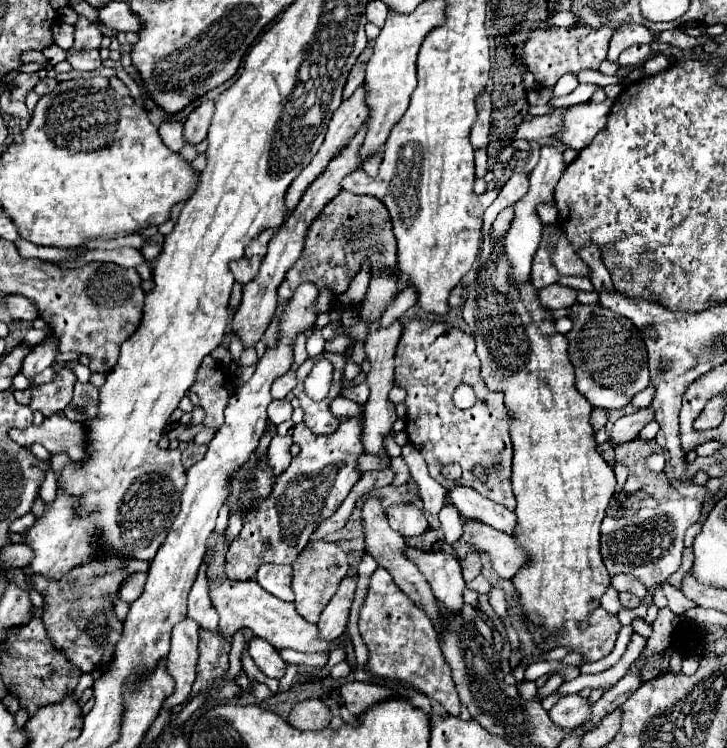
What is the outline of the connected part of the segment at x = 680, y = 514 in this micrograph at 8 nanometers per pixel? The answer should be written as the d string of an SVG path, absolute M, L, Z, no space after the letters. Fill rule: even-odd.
M695 497L665 501L657 509L641 509L633 517L603 519L603 563L609 575L635 575L647 589L665 583L681 567L685 531L701 517L703 503Z

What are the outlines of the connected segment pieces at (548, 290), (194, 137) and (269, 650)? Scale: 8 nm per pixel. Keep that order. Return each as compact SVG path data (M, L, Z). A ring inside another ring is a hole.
M549 285L545 289L539 291L539 299L543 303L543 307L547 309L561 309L561 307L571 307L575 301L577 301L577 293L575 289L571 287L565 287L565 285Z
M205 101L201 103L185 121L185 129L183 129L183 139L185 143L201 143L207 137L207 129L213 117L213 101Z
M255 637L251 643L249 643L249 653L253 657L253 661L257 663L257 667L267 675L267 677L275 677L275 679L281 679L285 675L285 667L287 663L281 659L281 655L277 653L277 649Z

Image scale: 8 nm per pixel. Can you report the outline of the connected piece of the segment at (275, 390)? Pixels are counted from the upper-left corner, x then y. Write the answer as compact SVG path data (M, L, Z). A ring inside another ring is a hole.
M291 369L289 373L285 373L283 377L279 377L279 381L275 381L275 385L271 387L271 393L275 399L285 399L285 395L297 385L297 379L295 379L295 371Z

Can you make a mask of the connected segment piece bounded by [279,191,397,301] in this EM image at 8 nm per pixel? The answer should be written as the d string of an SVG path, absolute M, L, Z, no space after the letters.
M341 191L311 223L305 237L303 253L281 283L279 297L287 301L297 289L297 285L305 281L315 283L319 289L329 285L339 295L347 289L351 279L359 273L361 263L367 259L373 263L373 273L397 265L397 245L389 213L385 205L375 197Z

